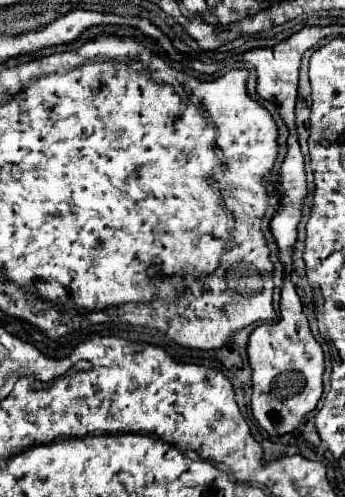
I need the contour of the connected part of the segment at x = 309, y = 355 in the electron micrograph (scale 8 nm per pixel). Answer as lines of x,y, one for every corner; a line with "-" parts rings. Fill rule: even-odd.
284,276
282,298
280,298
280,322
258,326
248,340
248,358
252,366
252,414
268,434
292,432
302,418
316,408
322,396
322,374
324,374
324,352
314,340
308,320
302,312
302,302
290,282

